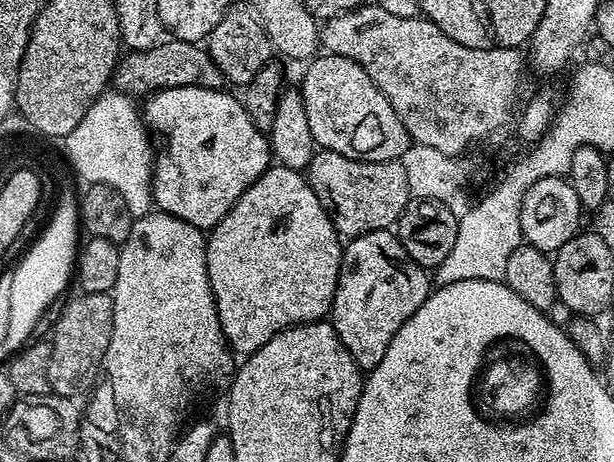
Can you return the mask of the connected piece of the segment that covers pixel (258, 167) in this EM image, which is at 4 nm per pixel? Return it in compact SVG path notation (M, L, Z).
M195 86L168 88L152 93L144 104L146 125L165 139L156 149L153 162L154 205L175 218L183 218L183 222L191 222L191 226L202 230L213 229L225 217L227 210L235 206L239 197L270 168L268 135L260 132L255 122L251 122L244 103L238 97L236 100L229 90Z

